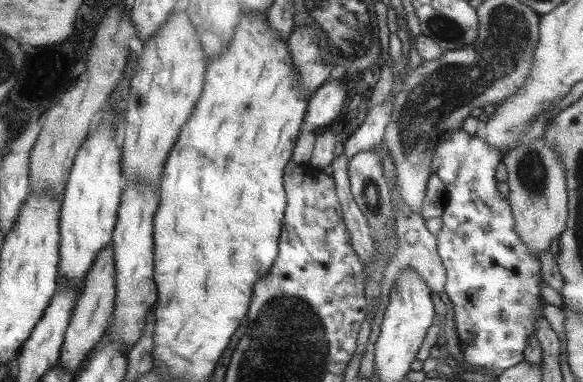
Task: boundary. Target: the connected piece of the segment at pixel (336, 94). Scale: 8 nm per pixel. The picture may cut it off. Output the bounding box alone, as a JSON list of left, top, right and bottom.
[304,76,346,128]

